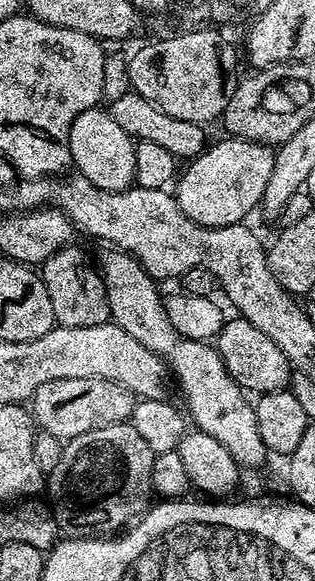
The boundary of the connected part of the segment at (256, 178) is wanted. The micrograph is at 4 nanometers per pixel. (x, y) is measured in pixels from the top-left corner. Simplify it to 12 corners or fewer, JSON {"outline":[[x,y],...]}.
{"outline":[[225,136],[187,162],[178,207],[239,225],[264,199],[276,149]]}

